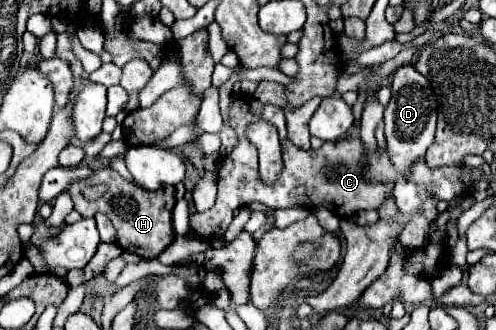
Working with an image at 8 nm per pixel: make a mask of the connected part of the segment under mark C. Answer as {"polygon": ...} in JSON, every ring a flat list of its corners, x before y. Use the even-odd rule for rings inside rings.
{"polygon":[[238,95,232,97,230,111,228,111,228,125,236,131,238,145,222,157,220,169,218,169,218,199,212,209,206,213,194,213,190,217,190,229,196,237,212,241,220,239,228,225,232,223,232,213,234,209,246,207,254,201,260,201,268,205,270,209,280,209,280,207,304,207,304,209,316,209,316,207,326,207,338,217,352,217,362,209,374,209,378,211,380,205,388,195,392,195,392,185,398,179,398,173,388,157,388,149,376,149,368,153,364,149,362,139,352,137,352,139,342,139,342,141,328,141,324,143,318,151,302,151,292,145,286,137,286,121,284,121,284,109,256,101,254,95],[266,119,278,127,280,133,280,145,282,145,282,161,284,169,280,177,268,185,260,181,258,173,258,159,256,159,256,149,246,141,244,129,248,123],[362,157,368,157,368,165,362,163]]}

